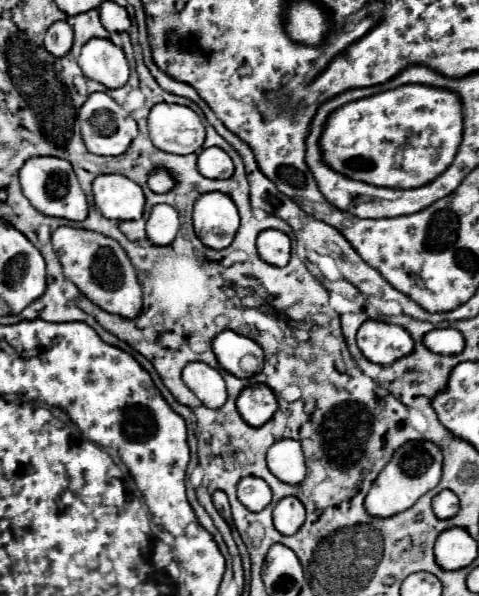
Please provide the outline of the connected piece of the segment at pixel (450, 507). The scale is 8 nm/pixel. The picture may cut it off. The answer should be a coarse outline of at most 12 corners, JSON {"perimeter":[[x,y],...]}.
{"perimeter":[[442,490],[434,498],[434,514],[452,518],[458,512],[458,496]]}

